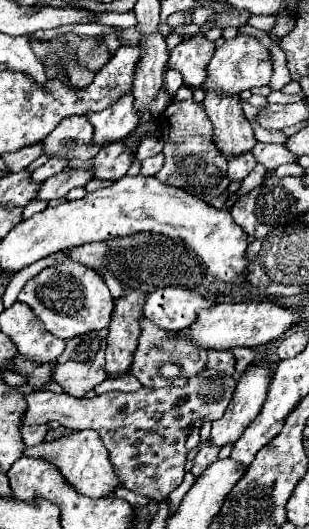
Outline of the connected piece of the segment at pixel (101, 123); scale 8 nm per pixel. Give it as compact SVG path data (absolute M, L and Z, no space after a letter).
M125 93L123 97L119 97L119 101L115 101L107 109L87 115L95 127L95 143L107 145L111 141L119 141L139 125L143 113L135 109L133 101L135 97L131 93Z

